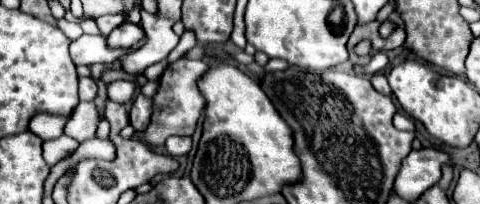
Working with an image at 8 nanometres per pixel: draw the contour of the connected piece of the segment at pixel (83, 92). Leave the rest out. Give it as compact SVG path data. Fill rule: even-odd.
M79 78L79 100L93 100L97 94L97 86L93 78Z

